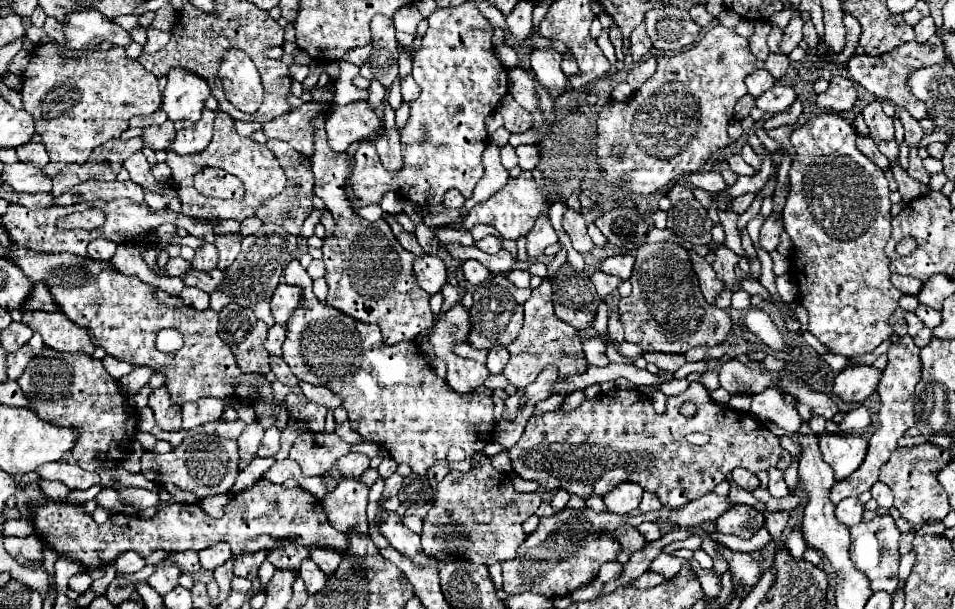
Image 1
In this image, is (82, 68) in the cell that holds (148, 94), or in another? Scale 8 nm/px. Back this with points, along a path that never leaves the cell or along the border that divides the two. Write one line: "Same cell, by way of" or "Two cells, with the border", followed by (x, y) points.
Same cell, by way of (101, 66)

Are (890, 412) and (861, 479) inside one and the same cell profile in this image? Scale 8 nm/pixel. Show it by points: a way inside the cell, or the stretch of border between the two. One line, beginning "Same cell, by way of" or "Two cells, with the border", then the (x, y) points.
Same cell, by way of (881, 446)

